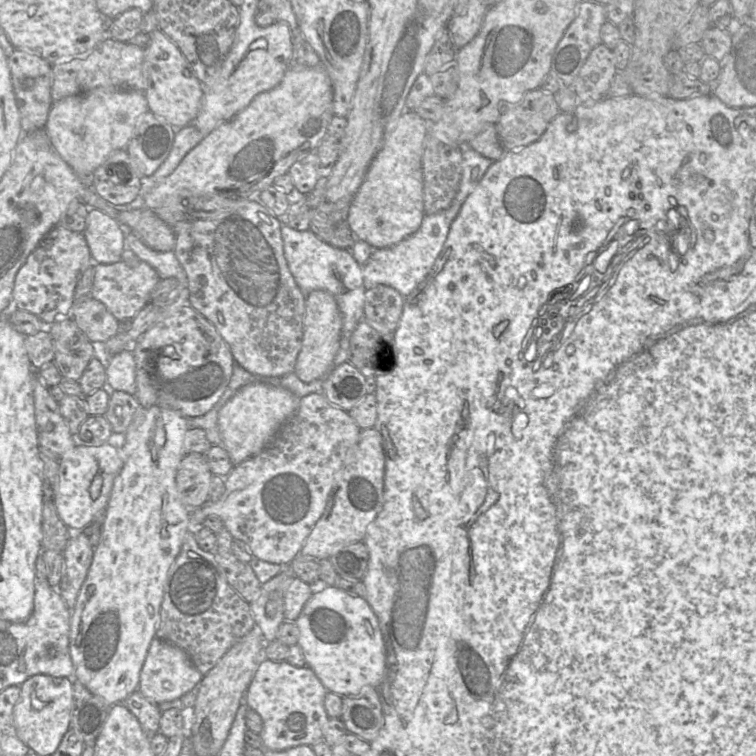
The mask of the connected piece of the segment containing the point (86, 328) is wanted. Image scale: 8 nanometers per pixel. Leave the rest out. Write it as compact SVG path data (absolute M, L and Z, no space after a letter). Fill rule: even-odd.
M91 297L75 300L70 317L92 343L106 342L119 332L119 321L104 304Z

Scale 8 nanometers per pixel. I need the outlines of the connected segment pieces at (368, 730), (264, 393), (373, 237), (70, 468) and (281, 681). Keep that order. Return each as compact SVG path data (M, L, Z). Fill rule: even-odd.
M377 688L343 698L341 721L349 733L370 743L384 725L383 704Z
M253 383L240 388L218 413L218 428L222 447L229 454L234 467L256 456L269 446L279 434L282 426L295 414L299 403L300 399L282 385Z
M405 110L385 138L373 159L364 181L354 195L348 210L348 225L357 239L372 247L391 247L415 233L421 226L424 212L422 157L429 123L412 110Z
M108 443L99 446L76 444L73 449L59 457L59 461L59 474L54 488L54 501L58 515L66 526L83 530L90 523L103 518L114 481L124 464L123 446L118 448Z
M263 660L248 686L245 693L245 703L255 711L263 721L260 737L266 749L282 751L296 746L312 746L323 741L324 727L329 720L324 707L325 696L329 692L308 666L295 667L287 662Z

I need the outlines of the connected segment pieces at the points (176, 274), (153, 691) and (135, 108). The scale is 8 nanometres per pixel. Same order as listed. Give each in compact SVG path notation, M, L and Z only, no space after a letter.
M126 231L124 248L132 250L140 261L148 263L157 272L160 280L178 279L181 290L187 288L186 274L173 251L158 252L146 246L133 233Z
M155 637L150 643L140 672L138 689L145 698L159 704L180 698L197 686L202 677L203 675L198 671L189 655L183 649Z
M98 87L54 102L45 125L45 132L54 151L84 179L116 150L128 145L139 119L149 111L141 91Z

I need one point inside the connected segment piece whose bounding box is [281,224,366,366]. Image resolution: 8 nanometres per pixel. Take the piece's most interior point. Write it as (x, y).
(315, 265)

